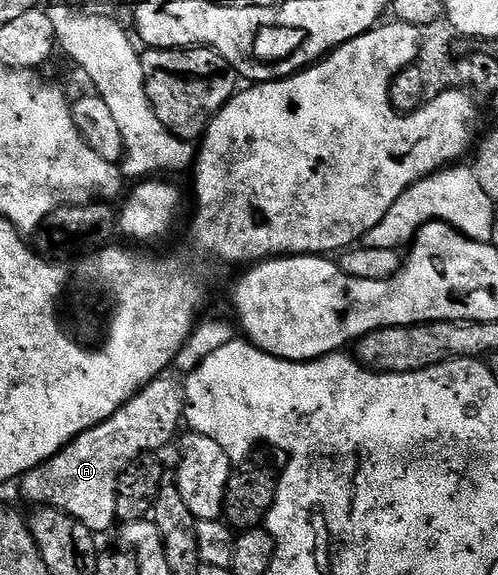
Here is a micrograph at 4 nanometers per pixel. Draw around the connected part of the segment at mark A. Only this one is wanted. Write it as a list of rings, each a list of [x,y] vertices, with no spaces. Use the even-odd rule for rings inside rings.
[[[168,378],[152,380],[121,410],[117,410],[105,422],[85,430],[75,440],[70,440],[61,451],[53,458],[49,458],[41,466],[37,466],[22,477],[23,496],[31,506],[56,508],[69,514],[74,520],[80,520],[90,532],[102,534],[117,524],[115,511],[117,510],[118,478],[132,460],[144,454],[158,453],[158,448],[163,448],[167,443],[176,439],[181,425],[185,420],[185,392]]]

